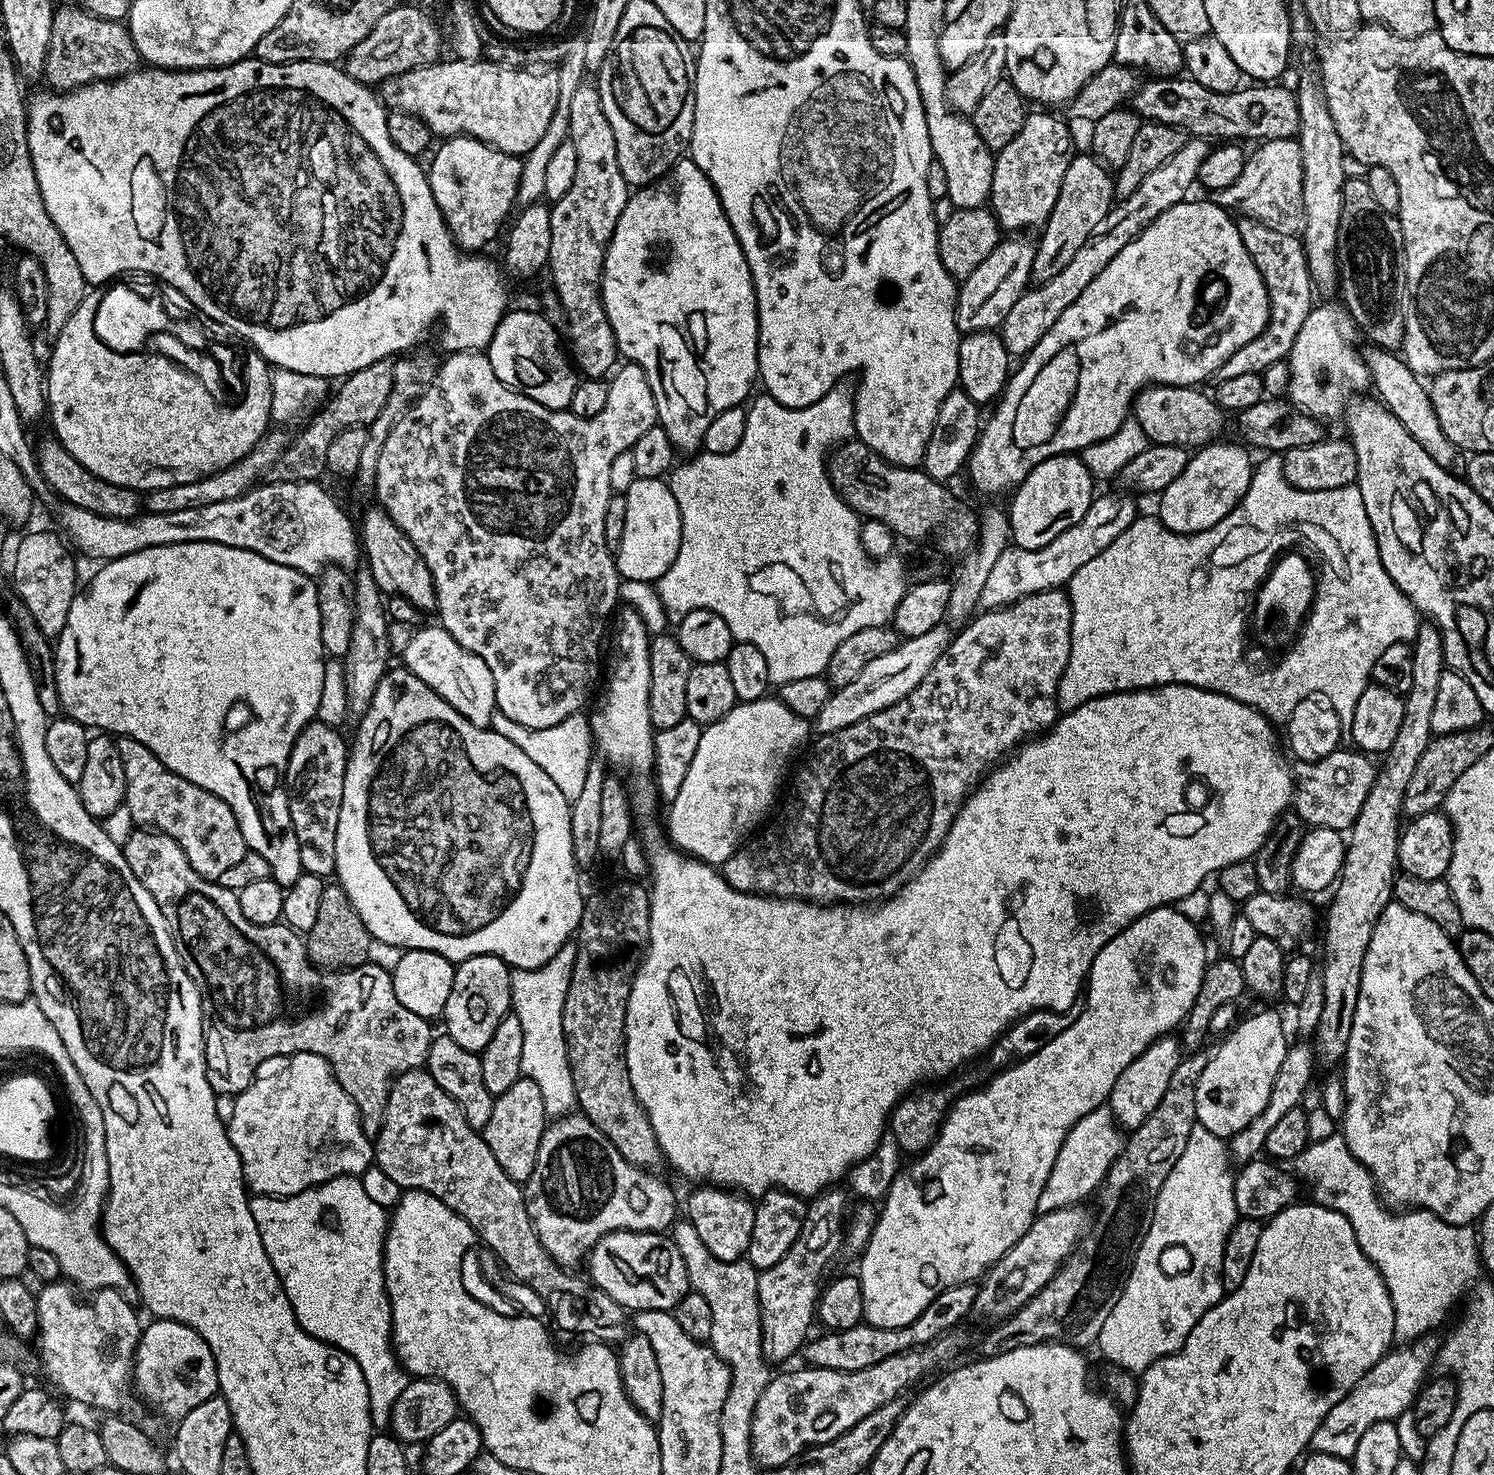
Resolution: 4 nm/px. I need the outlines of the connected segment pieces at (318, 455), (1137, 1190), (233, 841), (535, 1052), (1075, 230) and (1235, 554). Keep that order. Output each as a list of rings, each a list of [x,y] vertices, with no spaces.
[[[391,359],[379,360],[362,370],[343,377],[339,381],[340,389],[337,392],[335,389],[331,393],[327,402],[319,409],[321,412],[297,436],[294,436],[287,450],[282,454],[282,458],[278,458],[278,462],[274,462],[271,475],[278,480],[319,481],[320,475],[325,475],[328,466],[326,454],[330,450],[330,442],[334,442],[334,438],[338,438],[338,434],[342,434],[342,430],[368,426],[380,414],[380,410],[384,408],[384,404],[392,392],[393,370],[394,365]]]
[[[1201,1050],[1185,1055],[1180,1061],[1178,1070],[1174,1070],[1170,1078],[1170,1086],[1166,1086],[1166,1094],[1162,1102],[1158,1102],[1158,1110],[1142,1122],[1123,1141],[1120,1153],[1115,1162],[1110,1166],[1108,1177],[1098,1189],[1100,1196],[1100,1209],[1095,1209],[1092,1229],[1081,1238],[1080,1244],[1066,1258],[1066,1262],[1050,1278],[1050,1282],[1030,1302],[1026,1302],[1014,1315],[1007,1320],[997,1323],[996,1328],[984,1340],[984,1356],[996,1356],[1000,1352],[1009,1352],[1015,1348],[1021,1348],[1027,1344],[1068,1344],[1071,1348],[1087,1349],[1087,1344],[1095,1345],[1100,1339],[1100,1331],[1110,1318],[1110,1310],[1116,1308],[1116,1303],[1122,1291],[1122,1285],[1127,1282],[1130,1275],[1128,1265],[1131,1265],[1133,1256],[1140,1251],[1142,1238],[1148,1236],[1150,1221],[1154,1219],[1156,1211],[1156,1199],[1164,1189],[1166,1174],[1174,1170],[1174,1162],[1182,1158],[1182,1150],[1186,1150],[1186,1141],[1190,1134],[1197,1131],[1196,1123],[1196,1091],[1198,1090],[1198,1078],[1202,1078],[1202,1070],[1206,1070],[1206,1062],[1209,1053]]]
[[[121,736],[116,740],[116,745],[122,767],[126,769],[123,804],[130,810],[133,825],[174,838],[178,846],[182,846],[190,866],[203,880],[219,881],[222,873],[233,868],[241,860],[242,854],[248,852],[238,818],[234,818],[234,810],[230,810],[222,798],[210,794],[210,790],[202,790],[202,786],[194,786],[194,782],[186,782],[186,778],[174,774],[174,770],[146,750],[142,742]]]
[[[569,942],[541,968],[518,968],[512,972],[511,1011],[522,1022],[522,1070],[523,1079],[535,1082],[542,1093],[542,1106],[549,1118],[569,1115],[577,1107],[574,1078],[570,1074],[570,1062],[566,1050],[566,1038],[562,1030],[562,1006],[566,1006],[566,990],[570,990],[570,978],[574,974],[577,945]]]
[[[1091,154],[1073,155],[1066,170],[1066,178],[1062,178],[1062,190],[1058,194],[1058,202],[1054,202],[1054,210],[1039,233],[1041,236],[1036,244],[1032,267],[1032,280],[1036,284],[1050,282],[1054,274],[1058,274],[1070,263],[1070,258],[1074,258],[1074,254],[1078,254],[1084,243],[1096,235],[1101,225],[1109,219],[1116,199],[1113,173]]]
[[[1268,454],[1263,458],[1265,460],[1261,464],[1259,461],[1255,465],[1250,478],[1250,486],[1244,497],[1238,502],[1238,506],[1234,506],[1234,510],[1230,510],[1230,514],[1226,514],[1226,518],[1222,518],[1222,522],[1210,526],[1210,530],[1202,530],[1189,536],[1183,536],[1177,532],[1171,532],[1158,518],[1152,518],[1152,520],[1137,518],[1125,532],[1118,534],[1118,538],[1114,538],[1114,542],[1110,542],[1110,546],[1106,546],[1106,550],[1102,550],[1102,554],[1098,554],[1098,558],[1090,558],[1090,562],[1086,562],[1086,566],[1080,567],[1078,574],[1074,574],[1074,578],[1068,580],[1066,591],[1072,607],[1072,625],[1070,626],[1070,658],[1066,662],[1066,670],[1062,674],[1062,678],[1058,682],[1058,694],[1056,695],[1056,707],[1061,713],[1074,710],[1085,704],[1086,701],[1106,694],[1137,692],[1139,688],[1160,688],[1164,684],[1189,684],[1202,690],[1226,694],[1246,706],[1258,709],[1263,716],[1267,716],[1273,722],[1283,721],[1284,718],[1280,712],[1283,712],[1285,716],[1289,715],[1289,710],[1284,705],[1284,684],[1280,684],[1280,680],[1284,680],[1284,676],[1280,676],[1280,672],[1275,672],[1272,666],[1259,668],[1258,665],[1244,660],[1244,622],[1246,626],[1244,611],[1247,613],[1253,607],[1257,589],[1263,583],[1265,576],[1278,557],[1285,551],[1284,528],[1293,528],[1298,535],[1304,536],[1308,532],[1308,524],[1313,524],[1314,527],[1321,528],[1325,538],[1332,543],[1333,556],[1325,558],[1322,576],[1320,572],[1320,575],[1315,577],[1315,596],[1312,600],[1312,606],[1298,633],[1304,638],[1304,693],[1306,695],[1326,694],[1334,702],[1334,709],[1341,719],[1344,722],[1352,721],[1354,706],[1358,706],[1358,698],[1362,698],[1362,694],[1368,689],[1374,664],[1378,658],[1385,653],[1386,648],[1391,644],[1415,640],[1418,613],[1410,602],[1410,598],[1398,588],[1394,578],[1390,578],[1390,574],[1386,574],[1386,566],[1382,566],[1382,558],[1378,554],[1378,542],[1374,538],[1374,530],[1370,526],[1370,517],[1366,514],[1366,505],[1362,502],[1362,490],[1358,490],[1355,484],[1347,484],[1338,490],[1318,490],[1317,492],[1298,490],[1284,477],[1282,459],[1279,455]]]

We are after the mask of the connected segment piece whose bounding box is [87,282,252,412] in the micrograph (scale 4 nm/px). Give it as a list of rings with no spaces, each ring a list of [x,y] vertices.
[[[124,282],[113,283],[103,291],[89,291],[87,295],[96,300],[96,308],[92,308],[92,340],[96,340],[96,344],[100,344],[104,352],[112,352],[112,356],[156,356],[156,360],[168,360],[168,364],[172,364],[176,372],[184,372],[188,380],[196,380],[196,384],[200,384],[200,388],[204,388],[204,392],[212,396],[212,404],[216,404],[216,408],[228,408],[228,412],[232,412],[232,408],[240,408],[240,404],[248,400],[248,392],[252,392],[252,388],[246,382],[242,390],[234,390],[230,396],[222,394],[220,400],[216,400],[214,388],[222,383],[222,374],[191,372],[188,369],[189,341],[179,341],[172,334],[182,328],[181,317],[179,320],[176,316],[168,316],[170,308],[167,303],[154,310],[156,306],[152,302],[152,294],[147,291],[139,292],[128,284],[120,283]]]

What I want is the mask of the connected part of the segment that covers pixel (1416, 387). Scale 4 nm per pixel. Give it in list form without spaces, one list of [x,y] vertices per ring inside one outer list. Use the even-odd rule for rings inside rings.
[[[1373,347],[1371,351],[1372,356],[1367,357],[1368,374],[1371,387],[1376,387],[1375,395],[1380,403],[1388,407],[1390,414],[1394,414],[1394,418],[1398,418],[1402,426],[1406,426],[1410,438],[1414,438],[1414,442],[1418,442],[1418,446],[1422,446],[1422,450],[1426,450],[1426,454],[1430,454],[1430,458],[1438,462],[1438,466],[1448,472],[1463,473],[1466,468],[1465,453],[1458,446],[1454,446],[1450,438],[1446,438],[1446,430],[1442,430],[1442,422],[1438,422],[1438,414],[1434,414],[1425,381],[1416,376],[1414,370],[1410,370],[1403,355],[1386,348]]]

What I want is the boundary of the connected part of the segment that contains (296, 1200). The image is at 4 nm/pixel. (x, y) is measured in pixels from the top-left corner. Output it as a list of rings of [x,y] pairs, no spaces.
[[[339,1176],[293,1196],[253,1195],[248,1205],[250,1214],[254,1214],[254,1222],[258,1222],[268,1260],[286,1290],[286,1298],[290,1298],[290,1306],[302,1330],[350,1354],[350,1358],[362,1366],[362,1378],[366,1378],[366,1386],[372,1394],[373,1421],[388,1422],[396,1398],[410,1380],[391,1348],[390,1302],[386,1282],[382,1278],[382,1241],[388,1233],[389,1213],[372,1204],[366,1190],[362,1190],[358,1176]]]

